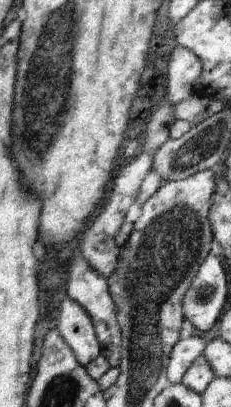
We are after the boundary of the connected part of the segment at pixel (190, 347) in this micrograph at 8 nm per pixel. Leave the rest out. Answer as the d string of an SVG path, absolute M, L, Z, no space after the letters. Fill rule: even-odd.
M191 336L175 344L167 363L167 378L170 384L181 383L189 366L198 356L204 354L206 346L206 341L197 336Z

